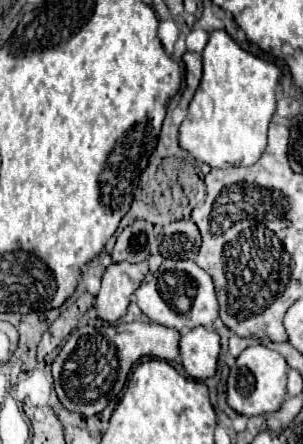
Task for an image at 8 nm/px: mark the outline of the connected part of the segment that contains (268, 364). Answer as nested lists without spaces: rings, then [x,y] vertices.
[[[249,346],[247,350],[243,350],[243,354],[237,358],[237,366],[229,376],[229,386],[227,386],[227,394],[229,394],[229,406],[245,416],[257,416],[257,414],[269,414],[269,412],[277,412],[281,402],[287,396],[285,384],[287,384],[287,362],[285,358],[263,346]]]

